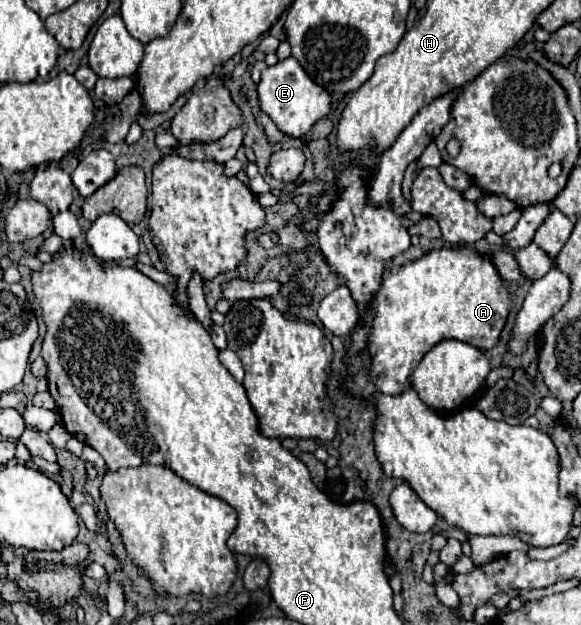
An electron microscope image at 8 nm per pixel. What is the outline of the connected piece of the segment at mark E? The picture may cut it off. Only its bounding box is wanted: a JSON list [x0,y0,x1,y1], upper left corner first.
[257,57,329,137]

